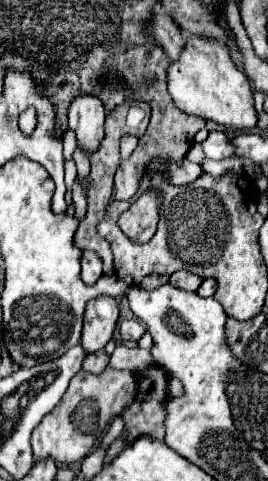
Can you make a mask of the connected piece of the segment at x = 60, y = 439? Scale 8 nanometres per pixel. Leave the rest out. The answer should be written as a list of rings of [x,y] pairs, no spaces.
[[[106,366],[102,374],[88,374],[88,372],[78,372],[62,396],[60,404],[44,420],[34,428],[32,432],[32,450],[34,450],[34,460],[40,458],[54,458],[56,462],[72,464],[80,458],[84,458],[94,444],[104,436],[108,430],[112,418],[122,414],[122,410],[132,404],[132,398],[136,398],[138,392],[138,380],[134,372],[128,370],[114,370]]]

